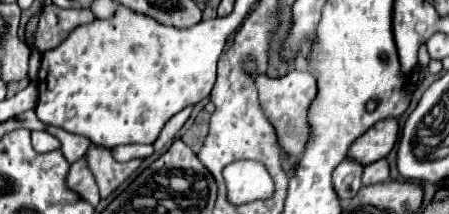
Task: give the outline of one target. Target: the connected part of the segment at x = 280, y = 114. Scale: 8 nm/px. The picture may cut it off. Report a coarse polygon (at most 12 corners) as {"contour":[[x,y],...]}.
{"contour":[[293,69],[257,75],[261,109],[281,151],[299,157],[311,137],[307,111],[317,77]]}

